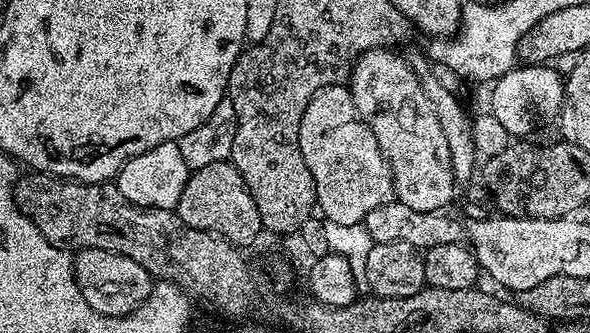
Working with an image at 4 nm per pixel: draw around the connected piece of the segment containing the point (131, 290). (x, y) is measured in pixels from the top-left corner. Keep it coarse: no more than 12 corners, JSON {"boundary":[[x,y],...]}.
{"boundary":[[80,248],[85,302],[106,317],[146,304],[153,277],[133,258]]}

